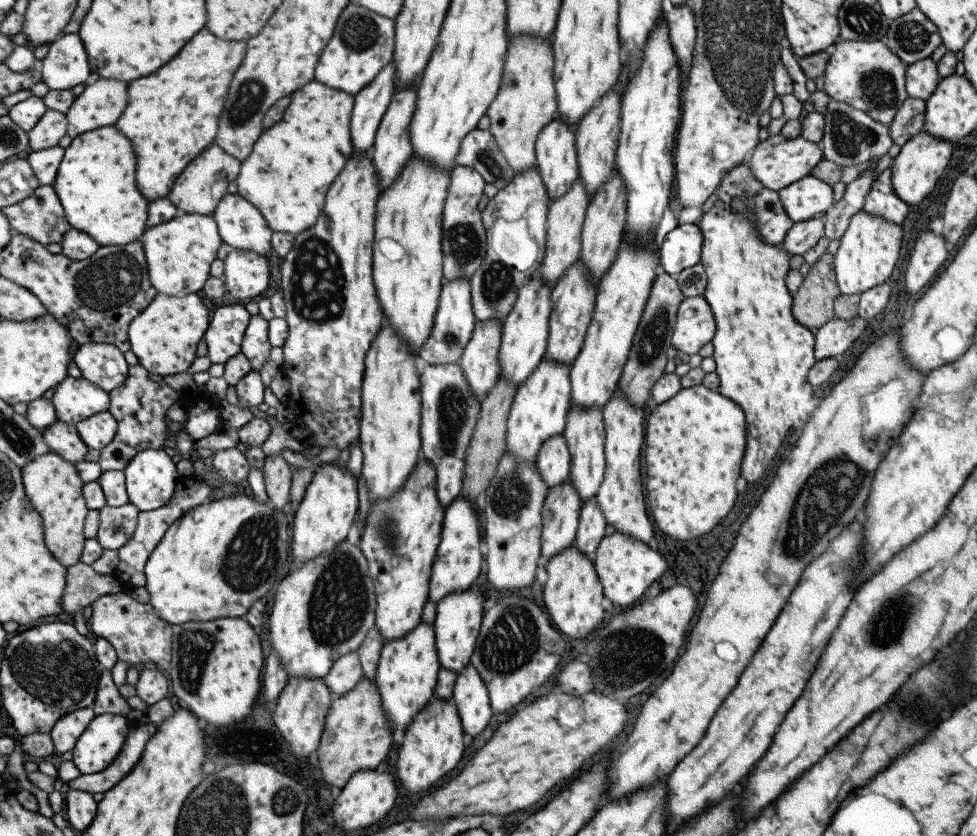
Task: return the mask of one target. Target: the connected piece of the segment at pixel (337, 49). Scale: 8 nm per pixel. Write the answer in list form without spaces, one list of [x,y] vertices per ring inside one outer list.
[[[348,2],[338,14],[331,38],[318,57],[314,68],[317,82],[348,95],[356,95],[392,60],[394,51],[394,19],[378,15],[368,8]]]

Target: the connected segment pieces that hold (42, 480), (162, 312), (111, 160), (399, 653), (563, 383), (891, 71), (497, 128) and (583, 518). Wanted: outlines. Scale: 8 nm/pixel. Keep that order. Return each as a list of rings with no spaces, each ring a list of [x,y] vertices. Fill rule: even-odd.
[[[53,451],[29,461],[22,472],[26,494],[44,518],[46,543],[64,565],[73,566],[83,548],[83,520],[88,507],[81,496],[82,477],[74,464]]]
[[[156,293],[153,300],[131,319],[127,329],[130,350],[148,373],[163,377],[185,372],[196,357],[195,346],[204,335],[208,322],[209,312],[201,302],[201,294],[175,297]]]
[[[115,125],[85,131],[70,139],[54,184],[70,228],[84,232],[100,247],[140,241],[147,227],[148,202],[136,187],[135,171],[136,158],[131,143]]]
[[[419,621],[401,638],[385,641],[382,644],[373,681],[392,732],[396,728],[404,731],[411,719],[434,696],[439,667],[433,624]]]
[[[543,360],[518,384],[506,420],[506,452],[520,463],[535,462],[541,443],[550,436],[562,434],[570,407],[570,366]]]
[[[839,38],[832,45],[832,52],[827,56],[827,64],[821,75],[823,92],[829,100],[844,102],[885,126],[888,126],[899,106],[908,97],[904,87],[903,64],[882,40],[849,41]]]
[[[513,36],[508,40],[506,55],[504,58],[498,93],[487,107],[486,115],[490,123],[488,131],[493,135],[500,153],[507,161],[513,174],[521,174],[534,167],[534,142],[538,132],[547,126],[555,117],[555,90],[553,90],[553,55],[551,43],[547,38],[537,36]]]
[[[593,496],[587,499],[580,506],[574,546],[587,555],[589,560],[593,558],[598,542],[605,537],[605,524],[596,498]]]

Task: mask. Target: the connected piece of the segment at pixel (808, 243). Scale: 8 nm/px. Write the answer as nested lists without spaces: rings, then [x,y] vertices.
[[[815,217],[803,222],[796,222],[787,230],[781,248],[793,256],[799,254],[800,256],[809,250],[816,242],[824,236],[823,234],[823,218]]]

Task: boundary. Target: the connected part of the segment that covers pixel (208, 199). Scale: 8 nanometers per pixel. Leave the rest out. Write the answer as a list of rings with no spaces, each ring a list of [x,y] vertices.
[[[213,142],[179,173],[165,198],[176,208],[178,214],[209,215],[215,210],[219,199],[227,192],[227,184],[235,180],[239,170],[240,162]]]

